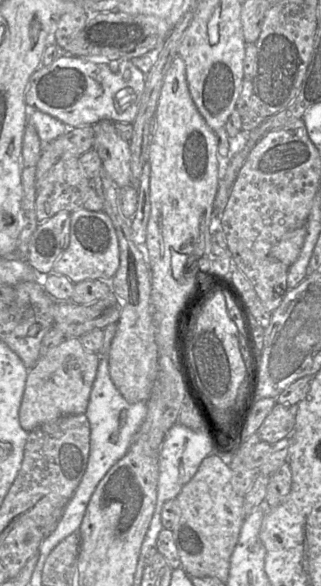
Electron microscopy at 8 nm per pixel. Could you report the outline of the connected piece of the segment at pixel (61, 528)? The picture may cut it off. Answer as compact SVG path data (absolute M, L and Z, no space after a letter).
M100 356L96 377L84 414L90 425L90 450L87 467L78 487L65 506L56 529L41 542L38 550L39 558L45 558L45 560L63 539L78 532L87 505L97 485L109 469L127 453L133 435L143 423L147 415L147 401L128 403L110 378L106 357Z

